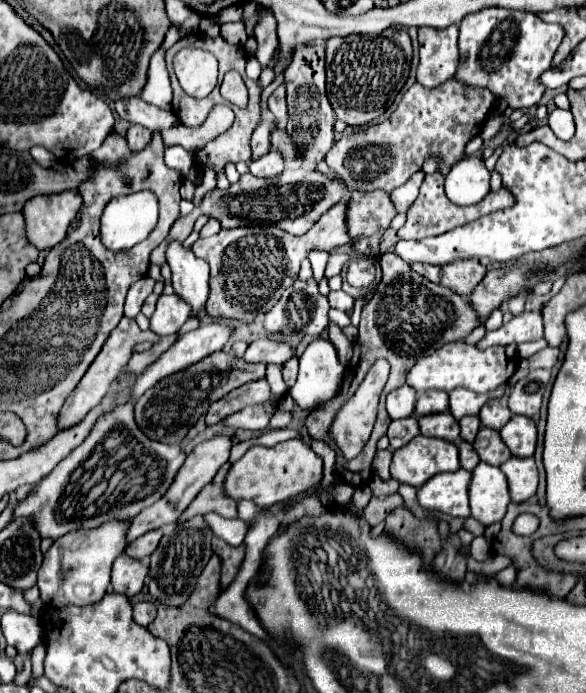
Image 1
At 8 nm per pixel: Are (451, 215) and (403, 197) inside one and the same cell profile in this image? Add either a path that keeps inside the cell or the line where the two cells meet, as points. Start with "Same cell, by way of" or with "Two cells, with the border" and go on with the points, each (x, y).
Two cells, with the border (407, 214), (408, 210), (412, 207), (412, 204), (414, 204), (416, 198), (419, 196), (421, 185), (423, 184), (424, 178), (427, 175)

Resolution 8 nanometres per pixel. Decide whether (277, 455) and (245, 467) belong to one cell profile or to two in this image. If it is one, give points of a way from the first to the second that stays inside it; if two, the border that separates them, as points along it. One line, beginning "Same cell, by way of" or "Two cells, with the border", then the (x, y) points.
Same cell, by way of (265, 465)

